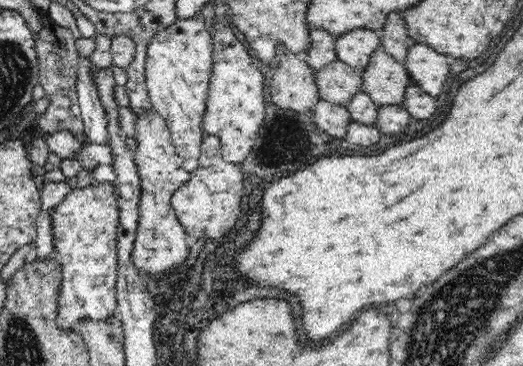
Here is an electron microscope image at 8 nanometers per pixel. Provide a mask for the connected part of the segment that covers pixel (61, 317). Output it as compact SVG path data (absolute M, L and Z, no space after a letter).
M111 183L75 189L50 211L54 250L61 255L56 319L62 328L75 328L77 320L105 320L113 315L117 281L117 232L121 208Z

